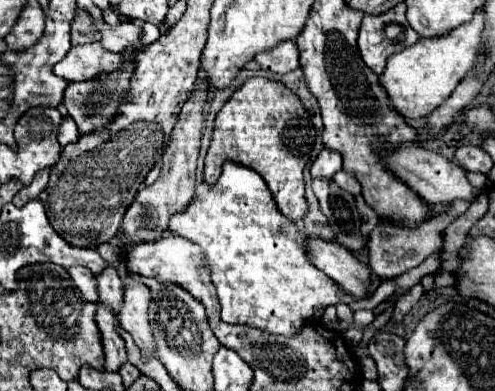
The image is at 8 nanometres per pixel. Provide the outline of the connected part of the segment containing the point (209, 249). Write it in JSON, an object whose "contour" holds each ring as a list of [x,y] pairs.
{"contour":[[[226,161],[222,165],[222,175],[208,187],[206,197],[196,195],[184,211],[170,215],[168,231],[202,249],[204,267],[210,271],[210,279],[218,291],[224,321],[248,323],[284,337],[296,333],[304,323],[310,323],[320,307],[346,303],[354,312],[374,310],[397,288],[410,289],[422,277],[441,269],[440,258],[432,255],[406,273],[382,281],[371,297],[354,299],[304,259],[298,227],[276,211],[276,203],[272,203],[272,193],[264,179],[236,161]]]}

